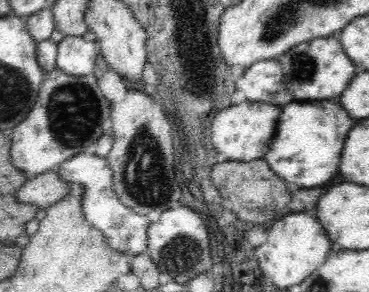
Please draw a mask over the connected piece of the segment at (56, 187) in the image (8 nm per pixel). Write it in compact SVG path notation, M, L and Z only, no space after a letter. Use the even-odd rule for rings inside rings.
M49 170L36 175L33 179L16 190L16 199L20 203L36 205L38 208L48 209L51 204L58 203L69 193L69 182L60 179L58 170Z

